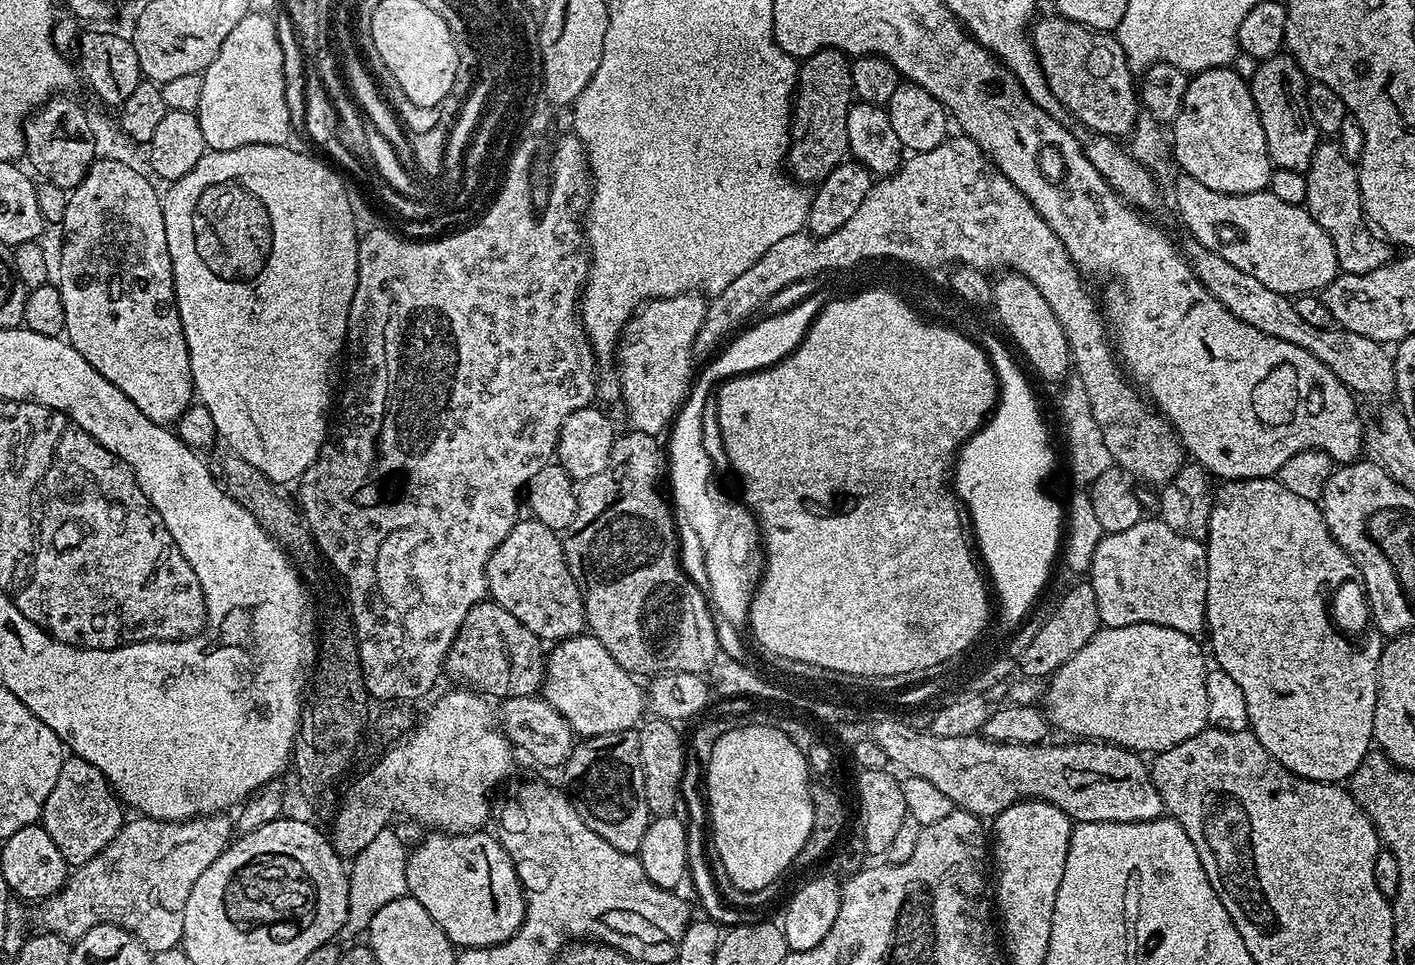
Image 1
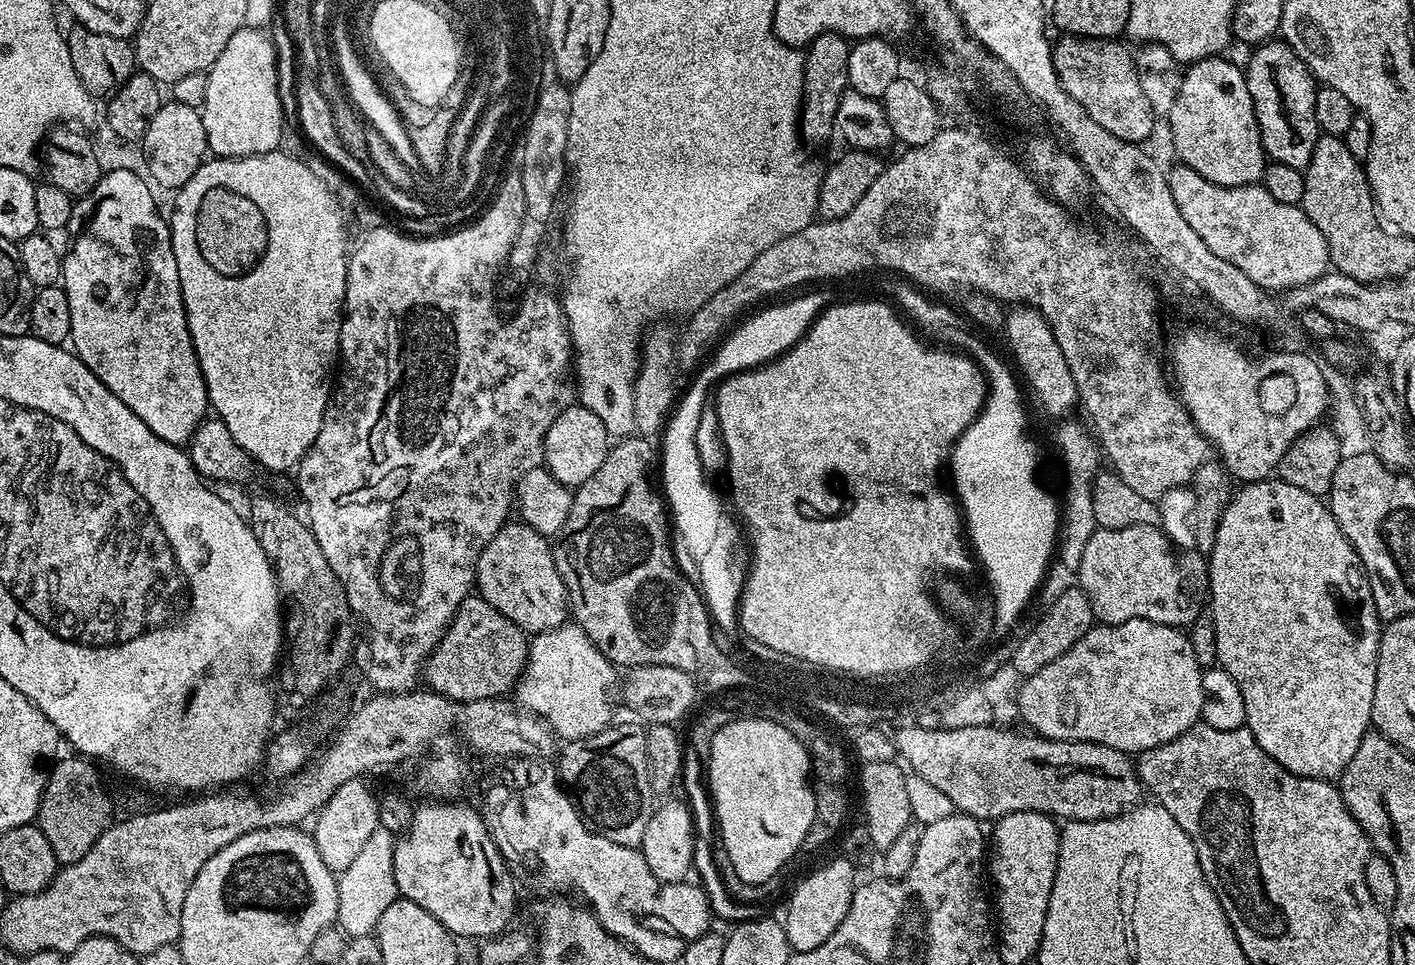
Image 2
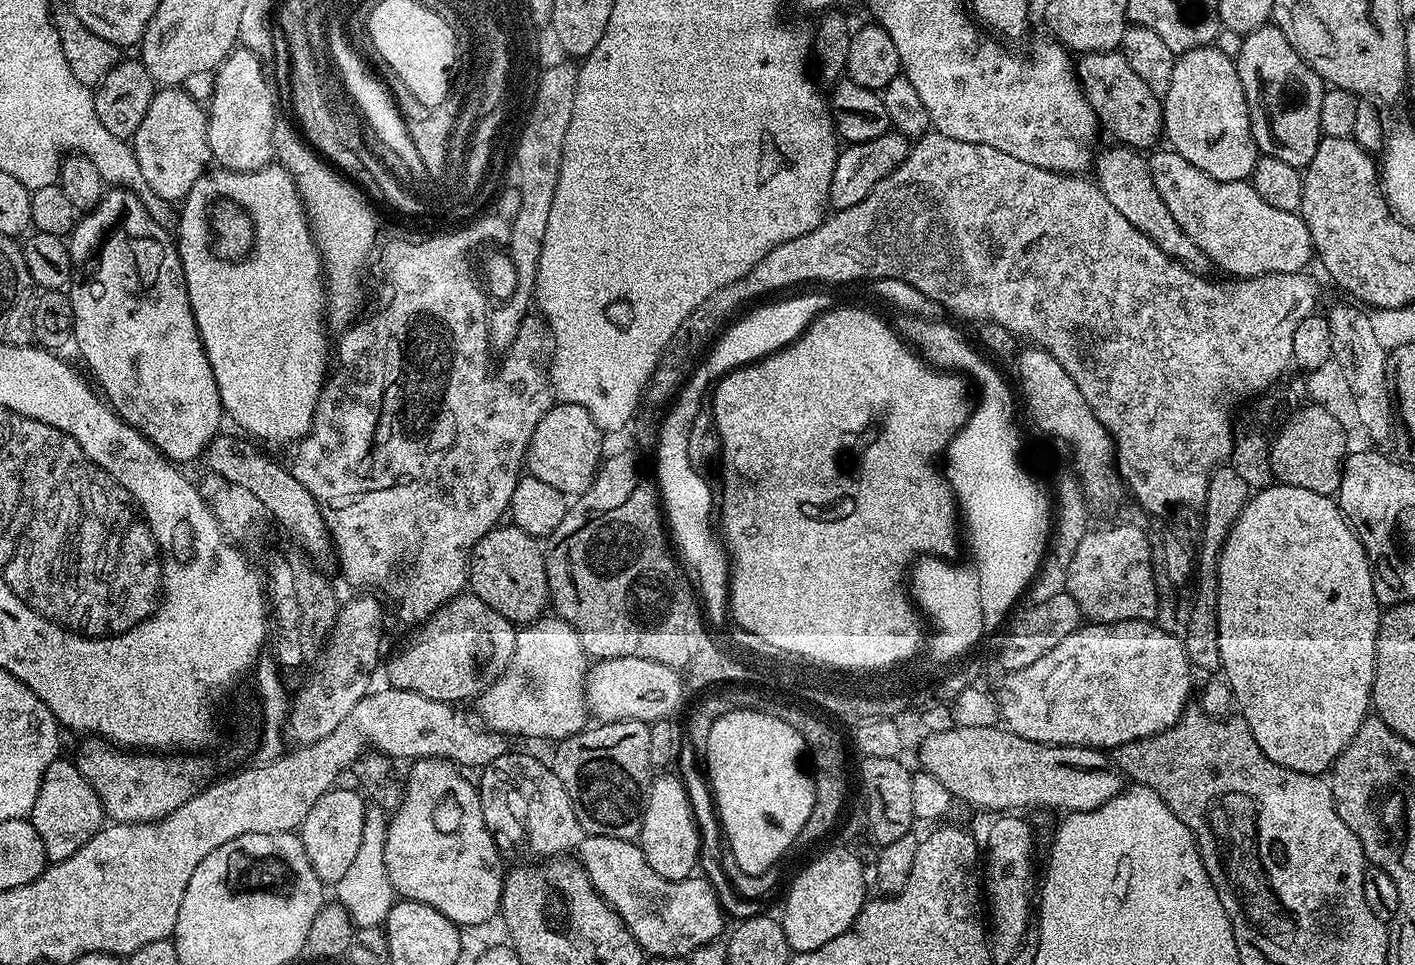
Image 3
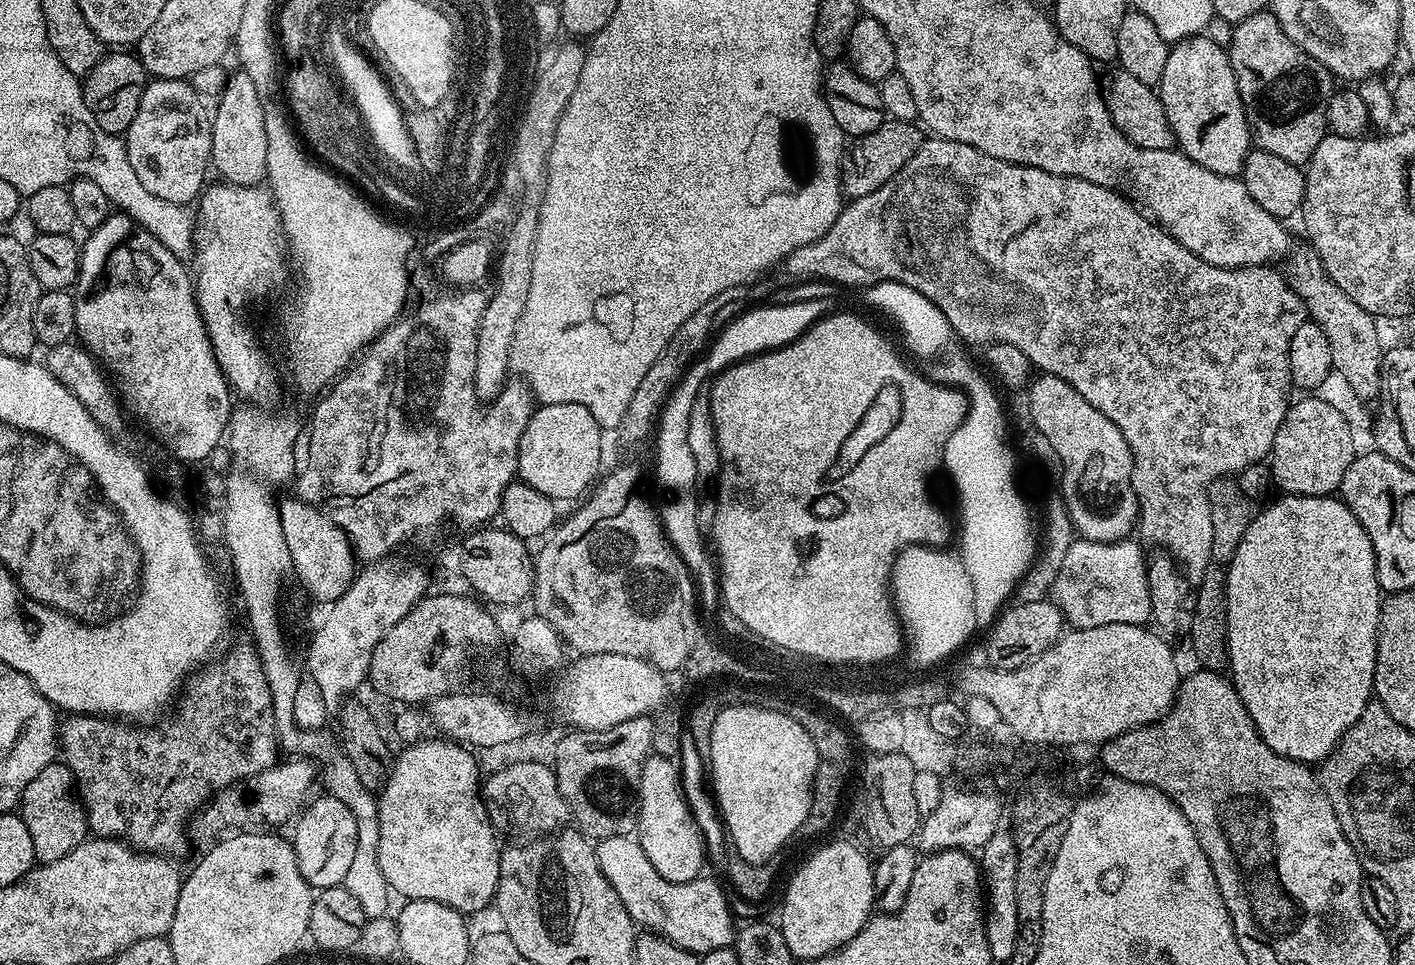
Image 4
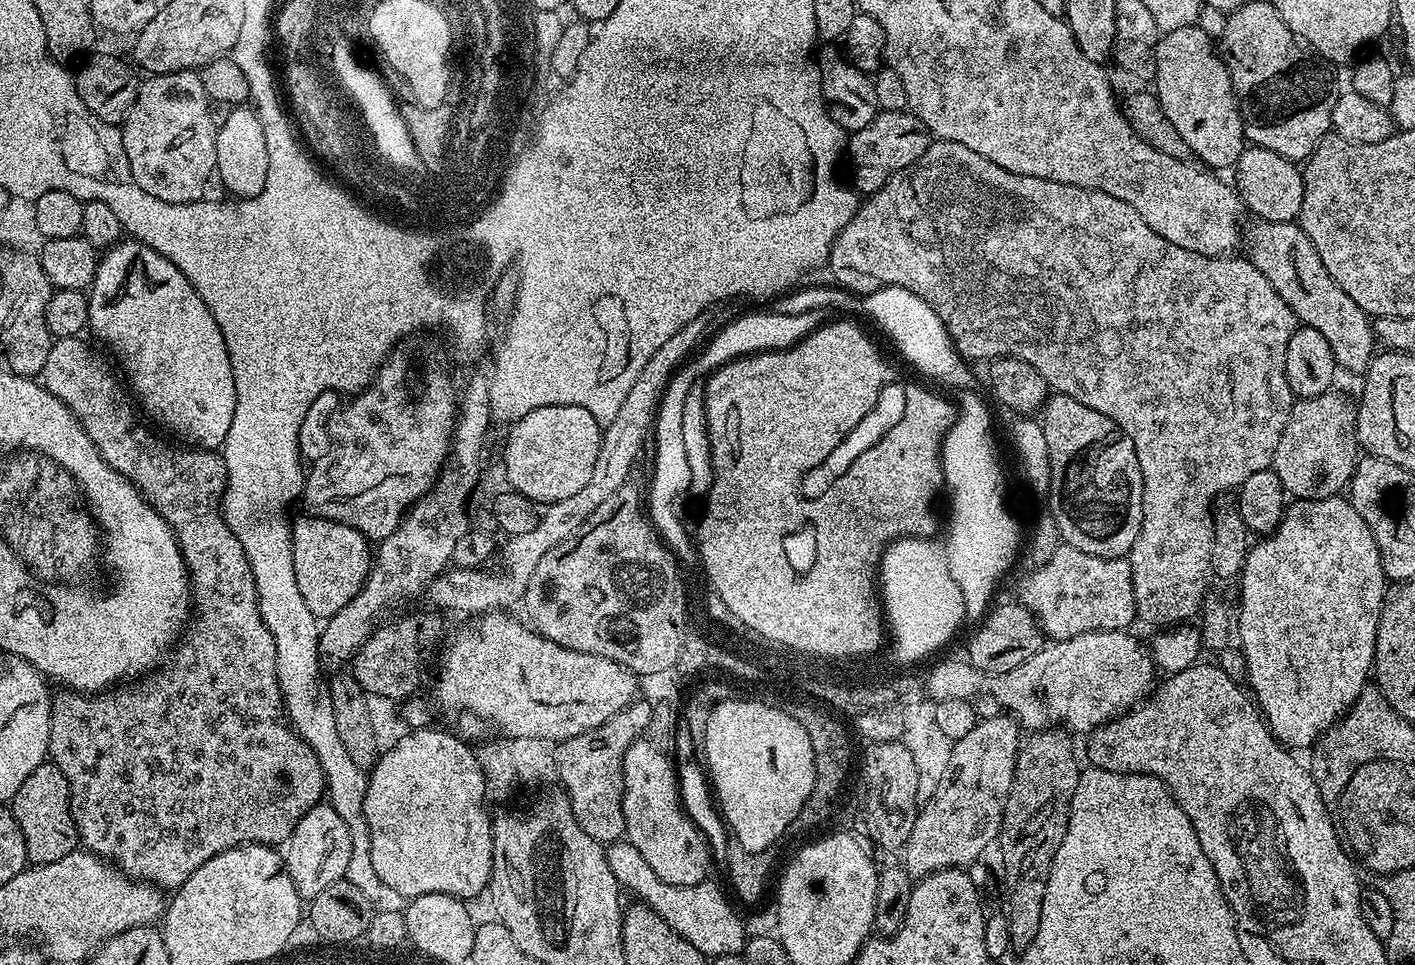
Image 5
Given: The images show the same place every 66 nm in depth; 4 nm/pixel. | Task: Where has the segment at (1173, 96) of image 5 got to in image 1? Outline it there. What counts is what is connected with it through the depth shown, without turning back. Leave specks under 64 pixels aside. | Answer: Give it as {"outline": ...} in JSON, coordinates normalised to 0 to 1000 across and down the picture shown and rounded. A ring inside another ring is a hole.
{"outline":[[[871,68],[845,76],[840,84],[835,114],[833,118],[831,127],[827,133],[827,158],[830,169],[831,166],[834,169],[833,177],[849,189],[849,193],[861,197],[864,201],[877,203],[893,199],[895,196],[900,177],[895,151],[895,139],[892,135],[892,126],[888,113],[888,101],[886,92],[882,90],[883,90],[883,84],[877,81]]]}

